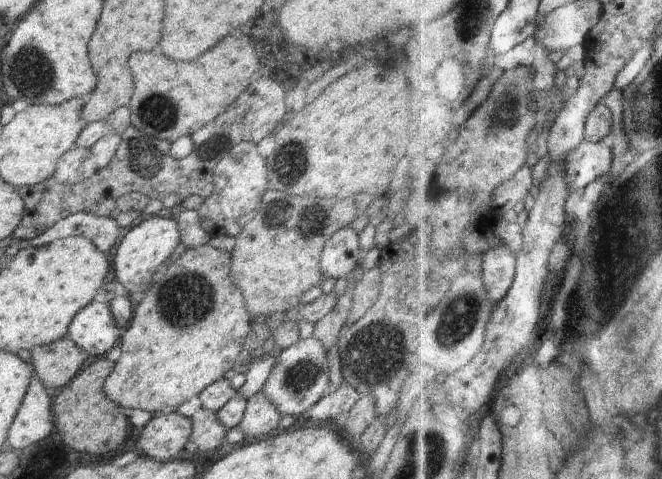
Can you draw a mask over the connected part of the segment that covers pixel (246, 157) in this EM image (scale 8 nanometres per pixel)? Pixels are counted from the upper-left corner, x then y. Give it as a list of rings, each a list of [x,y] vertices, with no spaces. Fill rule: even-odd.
[[[243,141],[236,144],[230,153],[218,162],[213,180],[213,194],[197,209],[202,226],[210,236],[229,235],[236,237],[246,222],[250,221],[262,203],[266,188],[268,188],[268,170],[266,159],[257,152],[257,144]]]

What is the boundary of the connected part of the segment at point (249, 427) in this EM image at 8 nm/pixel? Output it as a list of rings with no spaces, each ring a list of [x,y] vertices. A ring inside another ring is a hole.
[[[261,391],[246,401],[239,428],[244,435],[260,440],[279,431],[281,418],[274,404],[268,402]]]

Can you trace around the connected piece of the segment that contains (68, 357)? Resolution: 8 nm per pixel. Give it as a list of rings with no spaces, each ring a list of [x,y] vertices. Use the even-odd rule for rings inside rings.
[[[68,336],[42,347],[36,346],[30,354],[32,369],[44,387],[59,390],[76,378],[89,358]]]

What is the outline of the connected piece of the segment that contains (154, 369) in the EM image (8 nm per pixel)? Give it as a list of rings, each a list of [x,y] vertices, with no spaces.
[[[209,245],[186,249],[178,260],[162,268],[152,286],[144,291],[144,298],[136,304],[131,322],[121,336],[122,354],[103,385],[109,400],[123,409],[141,409],[152,414],[173,412],[208,386],[232,374],[254,321],[242,290],[232,283],[230,268],[231,254]]]

